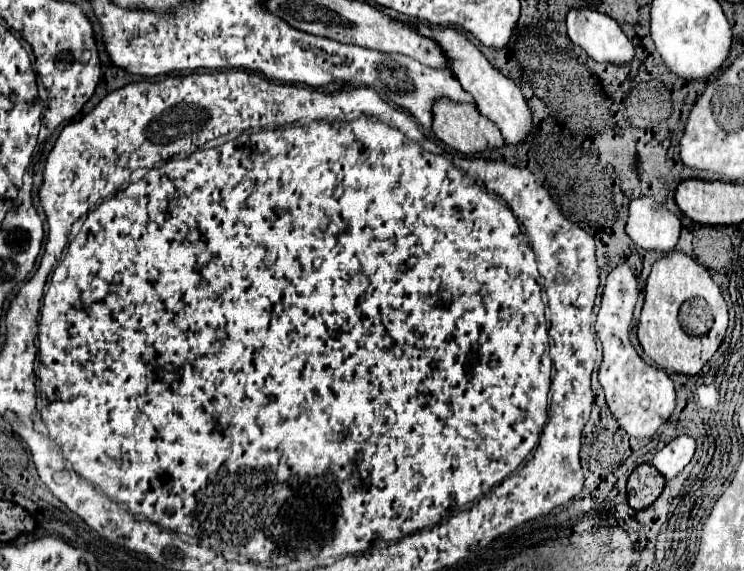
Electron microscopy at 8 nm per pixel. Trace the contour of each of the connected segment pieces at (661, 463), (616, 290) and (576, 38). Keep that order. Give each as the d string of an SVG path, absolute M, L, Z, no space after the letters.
M678 435L652 457L652 465L666 479L672 479L690 463L694 449L696 449L696 441L690 435Z
M626 263L616 265L606 277L602 289L602 303L594 323L594 331L602 341L602 349L604 349L598 381L604 389L614 419L624 427L624 431L638 439L652 439L658 427L664 425L666 419L672 415L676 405L676 393L670 377L664 371L646 365L630 343L630 321L637 299L637 278L634 277L632 269Z
M570 9L566 15L568 37L598 63L628 63L634 57L630 39L618 23L596 9Z

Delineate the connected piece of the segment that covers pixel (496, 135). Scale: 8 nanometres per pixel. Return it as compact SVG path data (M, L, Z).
M448 97L436 99L432 105L432 131L440 141L444 141L456 151L462 151L464 155L472 155L482 149L498 149L504 145L504 137L500 129L488 117L484 117L476 105L458 103Z

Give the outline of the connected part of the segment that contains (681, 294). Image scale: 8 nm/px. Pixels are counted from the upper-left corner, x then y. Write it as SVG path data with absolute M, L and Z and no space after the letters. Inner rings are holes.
M670 251L652 265L644 291L646 291L646 299L638 321L638 341L644 353L656 365L660 365L660 369L668 373L696 375L706 365L706 361L716 353L728 329L728 307L720 293L720 287L712 281L706 267L696 263L692 257L688 257L682 251ZM692 297L702 297L710 313L702 313L704 321L696 323L696 327L682 327L678 319L678 311L682 303Z

